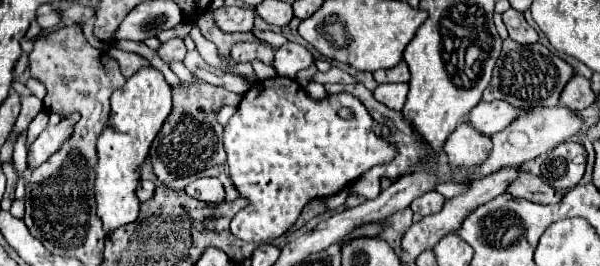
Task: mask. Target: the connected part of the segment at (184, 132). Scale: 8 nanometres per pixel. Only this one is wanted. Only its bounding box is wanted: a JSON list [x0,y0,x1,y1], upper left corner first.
[149,82,241,184]

